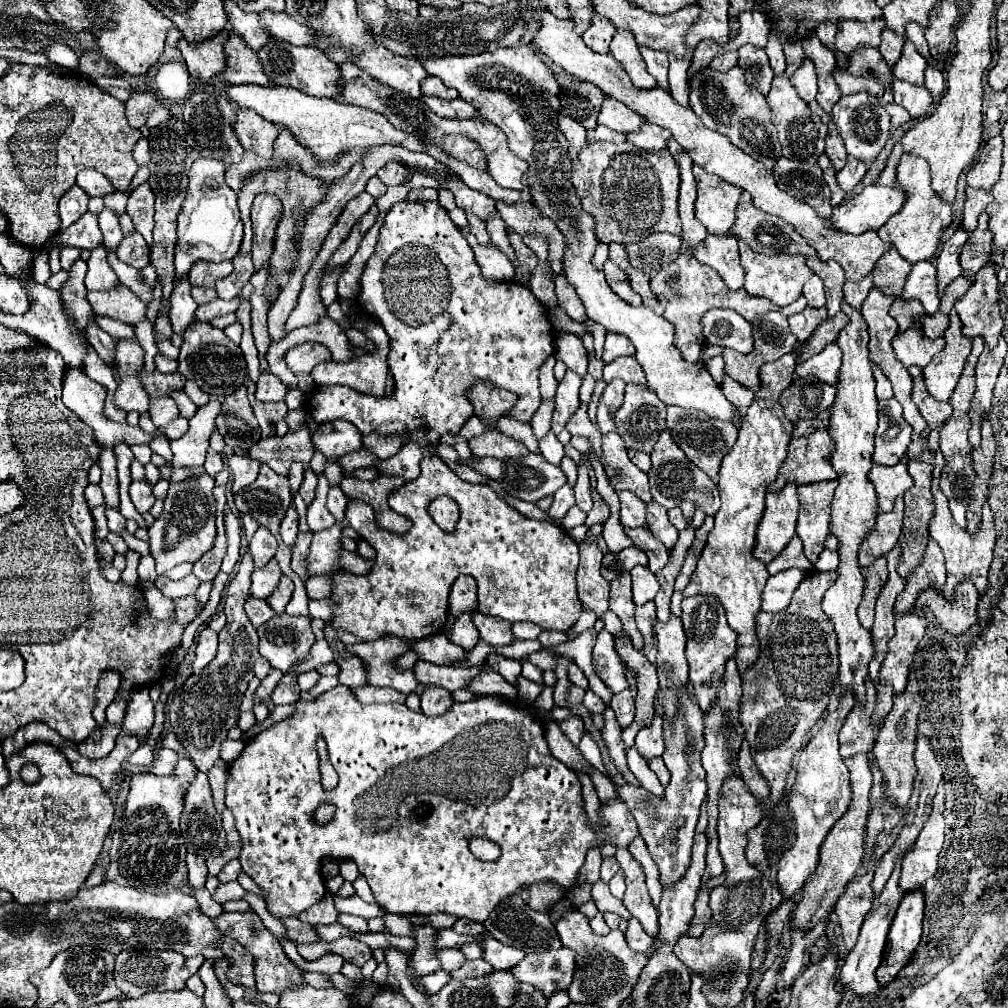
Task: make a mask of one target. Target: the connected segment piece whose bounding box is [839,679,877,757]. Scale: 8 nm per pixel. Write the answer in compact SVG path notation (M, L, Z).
M871 679L865 681L867 695L865 703L857 707L857 701L853 705L853 711L847 715L839 743L841 743L841 757L851 757L855 753L867 753L873 747L873 739L877 737L877 729L871 725L871 715L875 711L877 703L877 691Z

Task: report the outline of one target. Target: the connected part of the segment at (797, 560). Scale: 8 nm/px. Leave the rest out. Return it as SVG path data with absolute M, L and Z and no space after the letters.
M797 535L787 543L787 547L781 551L781 555L766 567L770 575L775 575L775 573L779 573L783 569L791 569L791 567L799 567L803 571L813 569L813 565L809 563L809 559L803 553L803 543L801 543L801 539Z

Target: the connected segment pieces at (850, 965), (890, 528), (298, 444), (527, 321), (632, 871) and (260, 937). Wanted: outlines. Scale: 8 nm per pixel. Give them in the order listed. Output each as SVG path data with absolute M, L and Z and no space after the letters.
M897 863L897 867L893 869L893 875L889 877L885 889L881 891L881 895L873 901L873 907L871 911L865 915L865 921L863 921L863 927L861 927L861 933L859 933L859 939L857 939L857 945L853 947L853 951L847 955L847 961L845 965L841 967L841 991L849 989L853 991L855 995L867 995L867 993L877 993L879 991L879 983L877 983L877 977L875 977L875 971L883 959L883 951L885 951L885 945L887 945L887 933L889 933L889 927L891 927L891 921L895 917L895 911L899 907L899 901L901 901L901 891L897 887L899 883L899 875L901 875L901 863Z
M897 499L893 511L877 513L873 535L869 535L865 543L861 543L859 563L865 567L865 565L871 565L877 557L889 553L901 537L901 527L903 527L903 499Z
M303 421L301 429L297 431L287 431L283 437L273 435L269 439L261 439L251 447L251 457L269 465L279 475L287 475L293 461L309 464L313 453L315 449L307 421Z
M437 201L419 203L397 203L387 213L381 227L381 235L375 253L365 263L361 275L361 291L357 301L363 314L369 315L385 327L389 335L389 373L395 379L395 391L389 397L373 397L359 393L345 385L323 385L315 387L305 395L305 407L313 421L349 421L359 433L379 433L391 435L409 431L409 437L417 437L421 431L427 433L425 439L435 445L447 433L459 433L469 417L473 417L473 405L467 401L465 393L475 385L477 379L491 381L497 387L513 391L519 399L513 405L513 419L529 423L533 413L541 403L539 395L539 367L553 353L553 327L545 315L545 305L541 305L535 295L519 287L517 283L495 283L483 279L473 251L461 231L453 225L445 209Z
M625 847L617 849L615 859L617 859L621 871L625 873L625 883L627 883L623 905L641 923L645 933L655 939L659 933L659 923L657 923L657 911L655 911L651 897L647 893L647 887L645 887L645 873Z
M245 911L245 913L221 913L213 923L215 923L215 927L223 935L237 939L237 943L241 943L245 947L245 951L249 951L253 955L253 961L255 961L255 983L257 983L259 991L271 991L271 993L279 995L281 991L303 983L301 969L295 963L291 963L291 959L285 955L281 943L277 941L277 937L273 937L265 929L265 925L261 923L261 919L259 919L257 913L253 913L253 911Z

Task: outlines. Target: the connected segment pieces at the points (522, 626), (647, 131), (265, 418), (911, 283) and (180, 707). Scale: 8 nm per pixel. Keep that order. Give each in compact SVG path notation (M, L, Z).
M513 623L513 635L517 639L537 639L539 633L543 631L539 625L535 623Z
M645 121L645 127L641 127L641 131L627 135L627 141L633 143L635 147L639 147L639 149L655 151L655 149L663 149L667 145L669 137L671 137L671 133L667 129L661 129L653 123Z
M249 377L245 382L247 386L247 396L252 405L253 411L255 411L255 417L259 421L259 427L261 427L261 437L269 437L275 433L275 423L279 419L283 419L287 415L287 405L283 401L279 403L261 403L255 399L255 384L252 383Z
M931 261L915 263L911 273L907 275L905 289L901 299L919 299L925 307L925 311L935 313L939 307L939 295L937 295L937 279L935 279L935 267Z
M243 555L223 595L227 625L219 633L217 657L199 675L191 675L181 689L173 691L169 699L169 719L173 731L201 773L207 773L213 767L213 763L219 759L219 747L227 739L227 729L237 725L239 703L247 691L247 683L253 679L253 663L259 659L259 637L243 611L243 603L251 587L251 573L253 559L251 555Z

